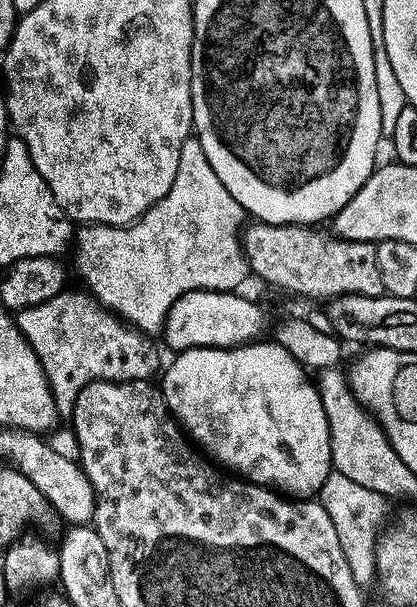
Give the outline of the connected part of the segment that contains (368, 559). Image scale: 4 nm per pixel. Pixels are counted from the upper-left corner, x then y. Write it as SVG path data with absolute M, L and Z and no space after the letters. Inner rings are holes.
M331 474L319 496L321 506L327 509L331 521L335 521L335 533L339 533L339 545L343 545L343 557L351 565L351 573L361 588L369 589L378 578L377 541L386 526L390 500L371 489L363 489L357 482L339 474Z

